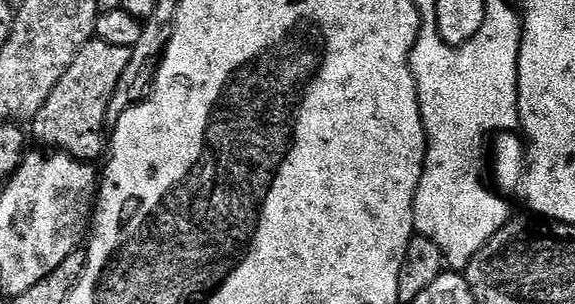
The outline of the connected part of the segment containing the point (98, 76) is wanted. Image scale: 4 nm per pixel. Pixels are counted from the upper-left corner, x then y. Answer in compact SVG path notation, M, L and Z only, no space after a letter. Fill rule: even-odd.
M92 38L79 50L77 57L73 57L73 65L65 69L65 77L53 85L49 101L45 101L45 105L41 105L35 114L29 127L34 142L36 139L39 142L36 144L44 148L84 161L95 161L99 154L102 156L109 101L113 97L113 89L117 89L117 81L121 81L121 73L125 73L125 65L129 65L130 56L129 47L109 45L101 38Z

